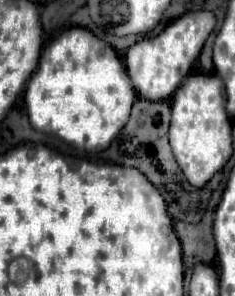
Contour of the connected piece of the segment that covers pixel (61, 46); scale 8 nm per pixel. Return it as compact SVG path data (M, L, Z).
M81 27L62 31L44 47L25 91L33 129L53 133L81 151L105 151L125 127L135 99L137 93L117 53Z

